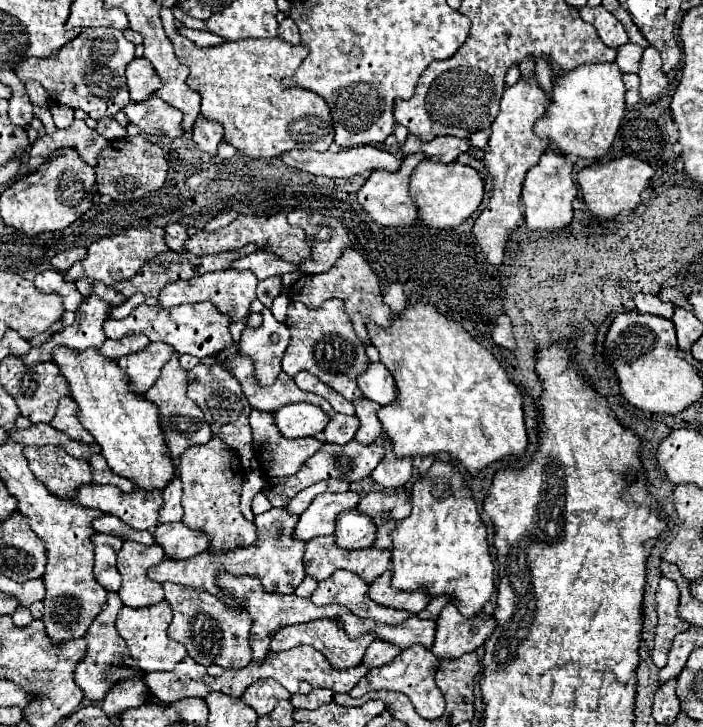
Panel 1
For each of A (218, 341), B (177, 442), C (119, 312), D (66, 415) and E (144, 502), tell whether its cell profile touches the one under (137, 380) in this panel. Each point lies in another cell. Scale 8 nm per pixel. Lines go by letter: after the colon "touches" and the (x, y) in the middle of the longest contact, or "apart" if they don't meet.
A: touches (164, 343)
B: touches (159, 373)
C: apart
D: apart
E: apart

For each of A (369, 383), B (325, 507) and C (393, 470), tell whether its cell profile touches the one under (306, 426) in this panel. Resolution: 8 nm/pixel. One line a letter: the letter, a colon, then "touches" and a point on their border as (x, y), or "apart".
A: apart
B: apart
C: apart

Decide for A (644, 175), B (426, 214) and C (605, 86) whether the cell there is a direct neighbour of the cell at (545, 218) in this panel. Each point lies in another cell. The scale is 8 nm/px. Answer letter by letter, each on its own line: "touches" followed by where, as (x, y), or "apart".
A: touches (576, 184)
B: apart
C: touches (562, 153)

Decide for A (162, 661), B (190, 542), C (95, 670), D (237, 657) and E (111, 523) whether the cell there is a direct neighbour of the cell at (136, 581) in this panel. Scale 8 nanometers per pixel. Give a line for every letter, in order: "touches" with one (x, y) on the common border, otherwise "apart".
A: touches (143, 606)
B: touches (162, 548)
C: touches (120, 598)
D: touches (163, 592)
E: touches (139, 542)

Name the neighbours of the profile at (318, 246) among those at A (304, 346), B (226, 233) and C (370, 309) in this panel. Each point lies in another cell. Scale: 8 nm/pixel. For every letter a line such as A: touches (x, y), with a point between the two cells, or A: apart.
A: apart
B: touches (305, 236)
C: touches (332, 266)

